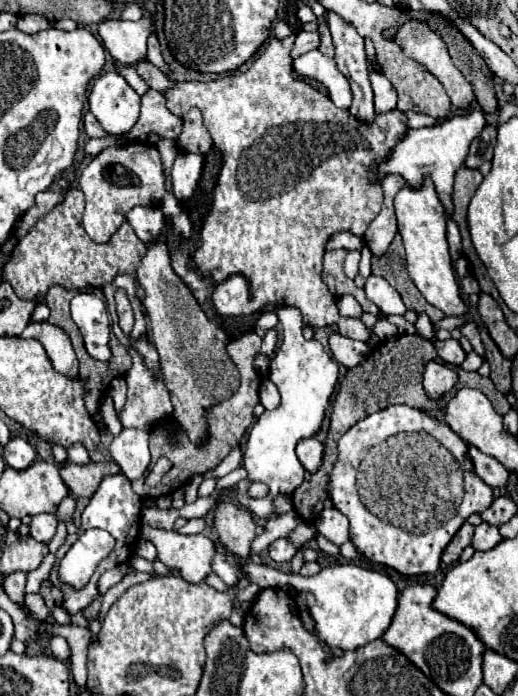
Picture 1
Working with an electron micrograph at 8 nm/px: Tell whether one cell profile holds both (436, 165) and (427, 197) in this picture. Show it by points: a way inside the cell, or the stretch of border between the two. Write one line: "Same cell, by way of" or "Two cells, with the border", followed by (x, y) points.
Two cells, with the border (408, 185), (411, 188), (420, 188), (427, 178), (432, 180), (437, 196), (445, 207), (447, 215), (446, 235), (450, 255), (452, 261), (454, 261)

